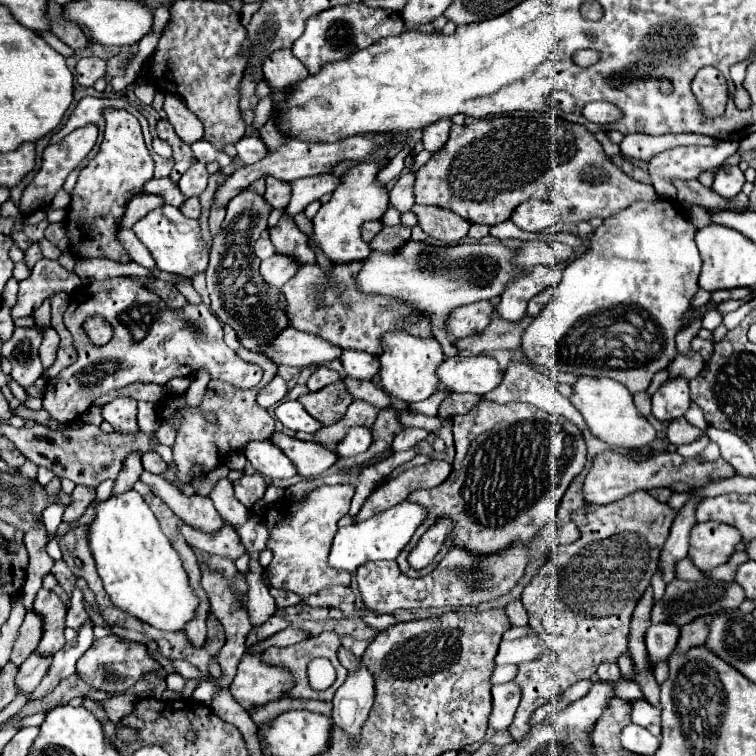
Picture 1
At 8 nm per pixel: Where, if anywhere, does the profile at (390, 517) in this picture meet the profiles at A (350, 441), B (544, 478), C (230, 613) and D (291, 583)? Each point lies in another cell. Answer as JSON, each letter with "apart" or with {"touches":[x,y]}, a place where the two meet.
{"A":"apart","B":{"touches":[421,505]},"C":"apart","D":{"touches":[328,557]}}

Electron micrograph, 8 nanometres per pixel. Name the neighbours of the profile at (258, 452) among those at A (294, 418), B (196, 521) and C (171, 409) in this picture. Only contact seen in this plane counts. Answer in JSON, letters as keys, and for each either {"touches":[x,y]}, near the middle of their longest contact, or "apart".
{"A":"apart","B":"apart","C":{"touches":[254,441]}}

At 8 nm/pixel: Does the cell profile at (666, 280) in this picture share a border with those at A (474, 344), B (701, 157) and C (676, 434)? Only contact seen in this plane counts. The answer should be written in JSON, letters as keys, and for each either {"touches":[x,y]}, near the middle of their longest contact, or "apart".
{"A":{"touches":[523,332]},"B":{"touches":[669,200]},"C":"apart"}

